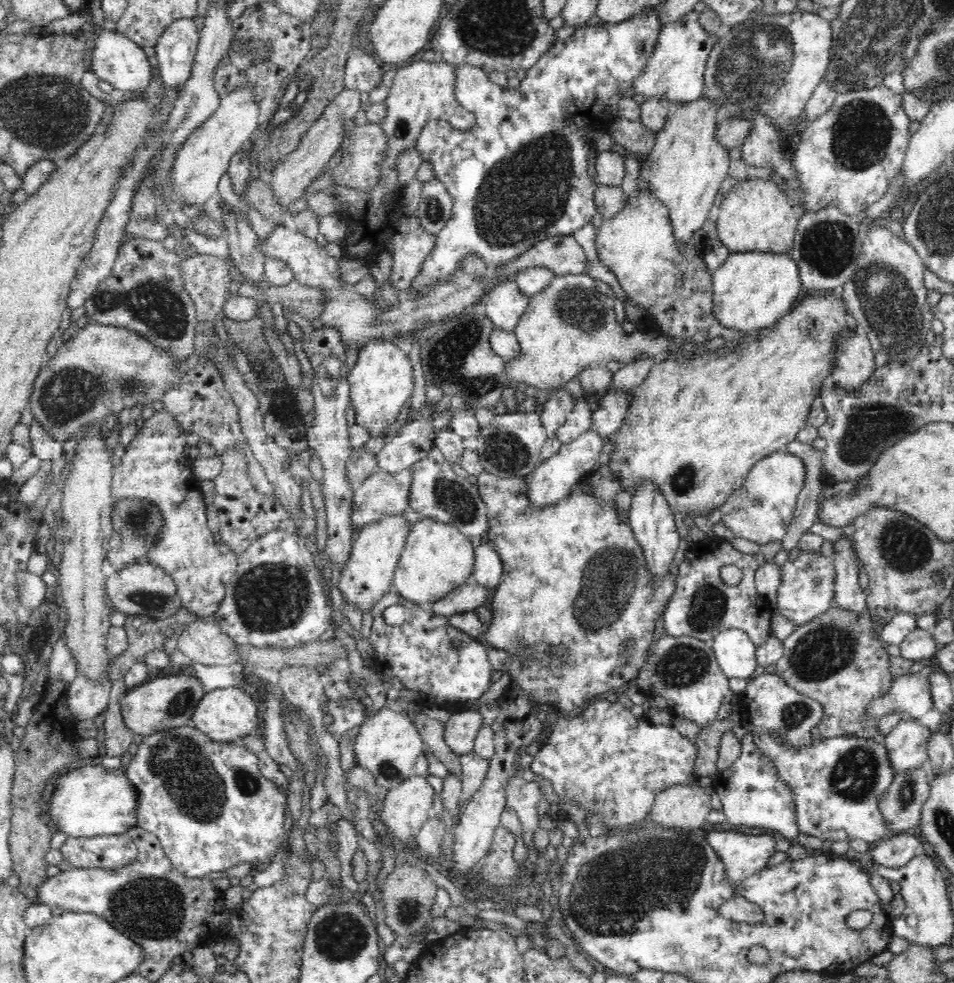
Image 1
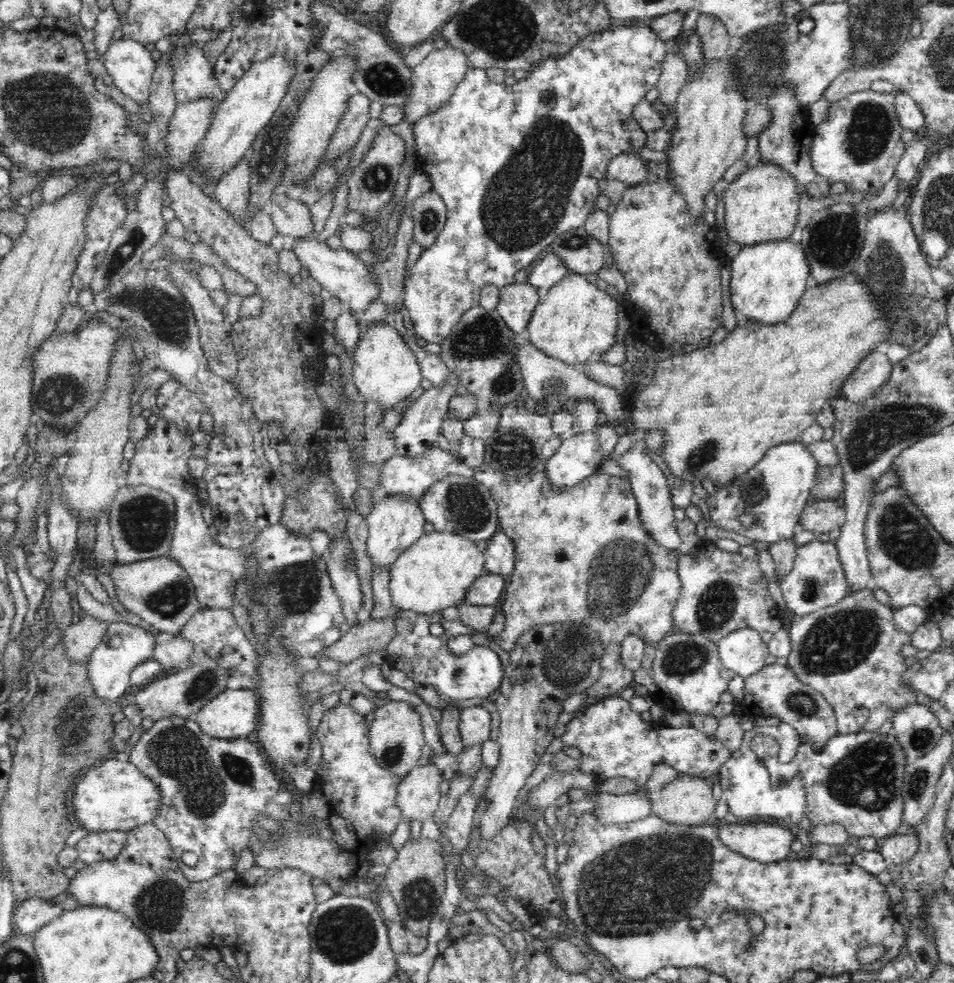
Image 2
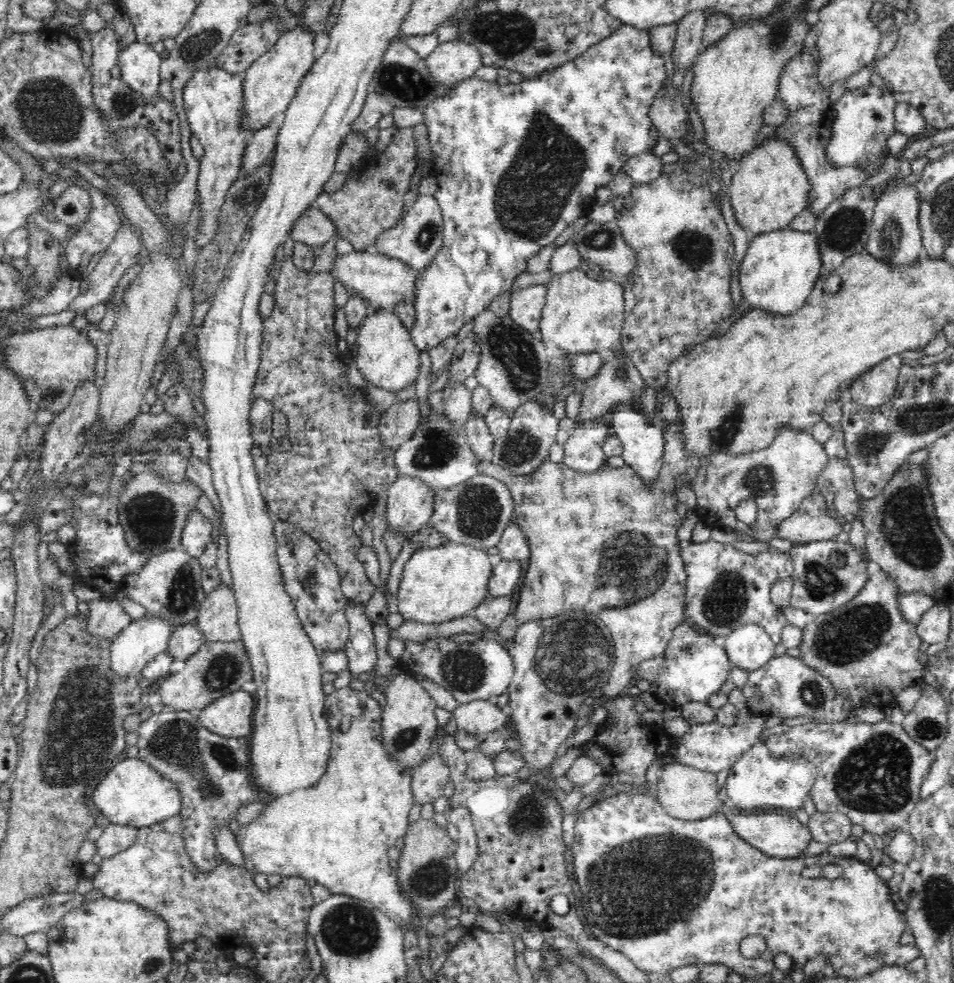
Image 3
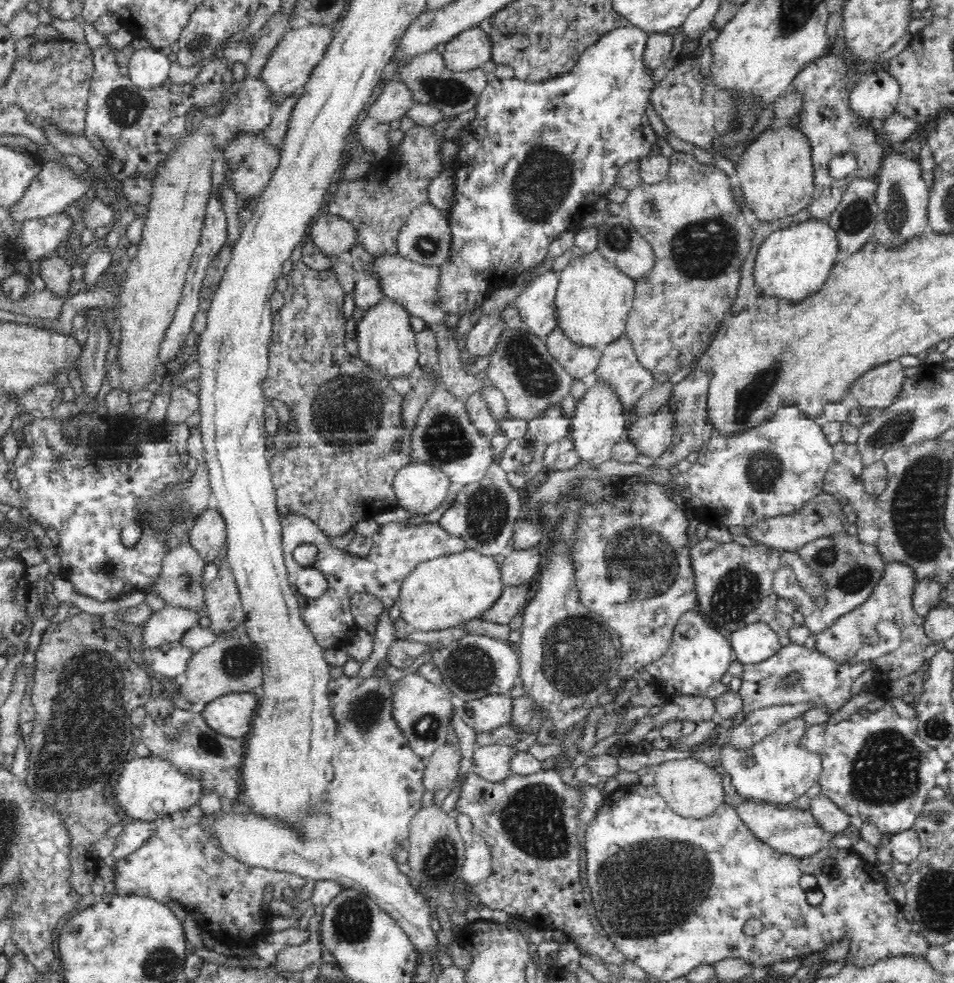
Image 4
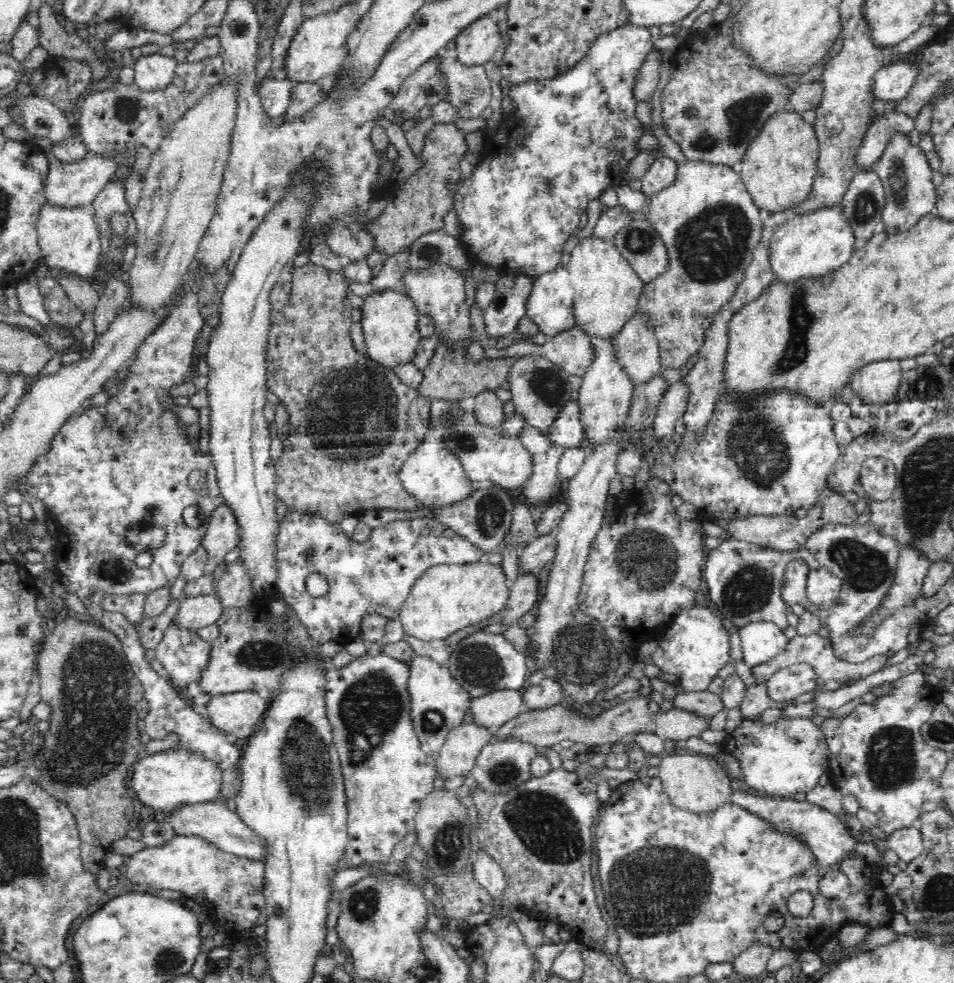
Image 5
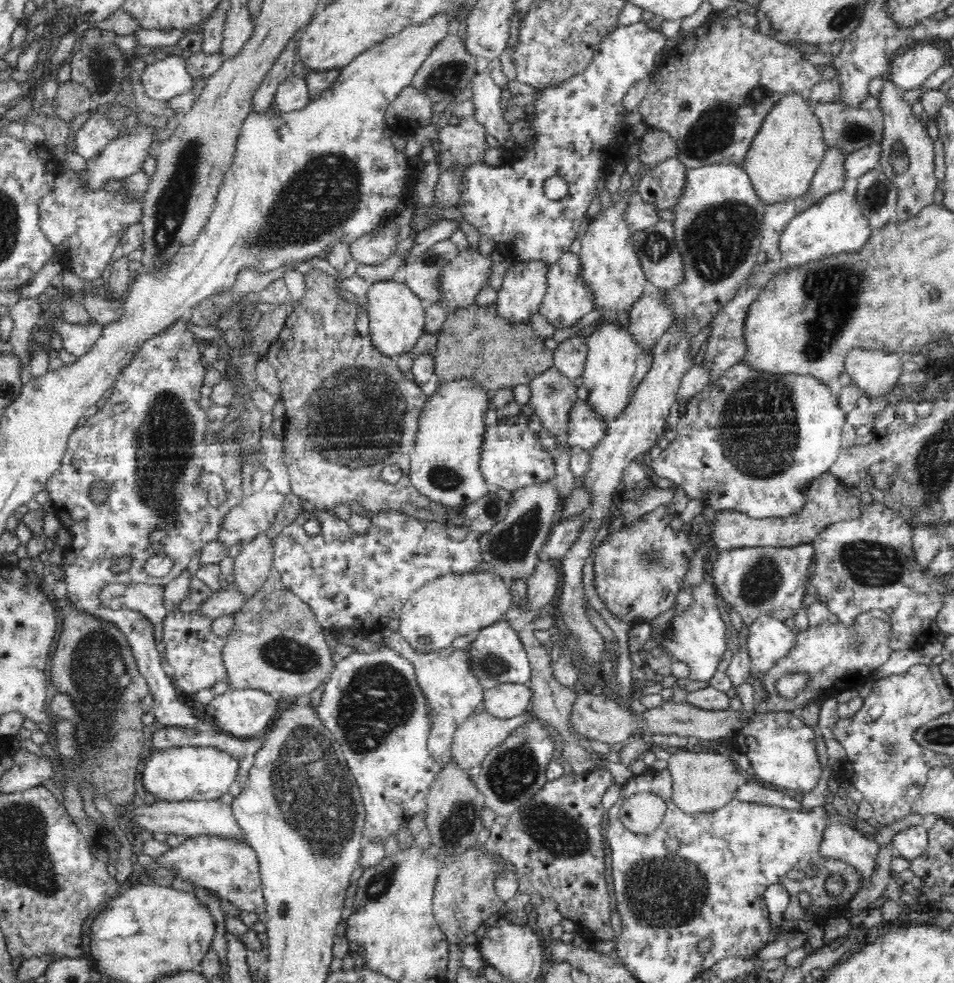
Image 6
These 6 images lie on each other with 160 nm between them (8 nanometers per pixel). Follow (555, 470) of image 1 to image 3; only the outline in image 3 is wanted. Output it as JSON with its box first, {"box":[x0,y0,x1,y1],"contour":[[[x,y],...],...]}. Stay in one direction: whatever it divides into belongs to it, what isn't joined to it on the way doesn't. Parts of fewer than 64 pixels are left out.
{"box":[563,415,612,472],"contour":[[[607,415],[578,420],[572,436],[563,446],[563,462],[568,467],[590,472],[606,464],[603,444],[612,434],[611,429],[610,417]]]}

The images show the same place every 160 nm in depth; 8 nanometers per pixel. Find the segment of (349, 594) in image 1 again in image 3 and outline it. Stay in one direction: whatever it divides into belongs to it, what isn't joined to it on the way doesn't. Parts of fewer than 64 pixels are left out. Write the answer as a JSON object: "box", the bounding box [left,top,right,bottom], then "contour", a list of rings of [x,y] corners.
{"box":[387,475,437,538],"contour":[[[402,475],[387,490],[387,532],[396,531],[410,538],[429,524],[434,514],[437,489],[418,477]]]}

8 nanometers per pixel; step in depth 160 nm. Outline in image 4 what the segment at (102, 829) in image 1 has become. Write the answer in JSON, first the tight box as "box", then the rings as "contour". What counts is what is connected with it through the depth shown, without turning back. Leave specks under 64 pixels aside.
{"box":[114,754,205,822],"contour":[[[150,754],[148,757],[136,757],[123,769],[122,777],[114,785],[118,803],[129,820],[154,822],[174,812],[199,805],[205,794],[205,785],[197,777],[182,773],[170,760]]]}

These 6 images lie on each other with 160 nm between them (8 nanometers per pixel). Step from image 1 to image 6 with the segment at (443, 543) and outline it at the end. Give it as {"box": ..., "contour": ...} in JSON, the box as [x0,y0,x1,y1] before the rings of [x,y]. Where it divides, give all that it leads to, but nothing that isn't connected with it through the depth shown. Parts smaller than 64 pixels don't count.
{"box":[398,570,513,652],"contour":[[[490,570],[440,576],[410,595],[400,613],[398,631],[418,652],[438,652],[451,647],[458,636],[498,622],[513,604],[510,588]]]}

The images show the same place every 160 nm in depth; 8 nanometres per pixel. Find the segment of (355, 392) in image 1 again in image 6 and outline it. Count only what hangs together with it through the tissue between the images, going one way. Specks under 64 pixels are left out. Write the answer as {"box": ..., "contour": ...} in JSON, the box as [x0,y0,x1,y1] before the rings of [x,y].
{"box":[366,281,427,358],"contour":[[[379,281],[369,288],[366,302],[368,305],[368,317],[370,326],[370,338],[373,346],[380,349],[382,353],[397,358],[401,354],[408,354],[410,349],[416,345],[423,333],[425,333],[425,312],[427,303],[422,301],[414,292],[404,283]]]}

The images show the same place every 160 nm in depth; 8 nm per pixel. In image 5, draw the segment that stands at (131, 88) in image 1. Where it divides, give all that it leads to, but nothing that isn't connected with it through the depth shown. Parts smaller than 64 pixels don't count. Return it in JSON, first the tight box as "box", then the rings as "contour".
{"box":[134,53,178,92],"contour":[[[160,53],[141,56],[135,61],[134,82],[144,92],[161,91],[170,86],[177,70],[178,62]]]}

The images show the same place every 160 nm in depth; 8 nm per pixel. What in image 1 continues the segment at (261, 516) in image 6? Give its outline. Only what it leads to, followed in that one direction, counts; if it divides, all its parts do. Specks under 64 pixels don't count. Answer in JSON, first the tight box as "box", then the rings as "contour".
{"box":[112,408,238,619],"contour":[[[164,408],[156,411],[126,447],[122,463],[114,466],[112,496],[114,502],[126,497],[150,499],[160,507],[166,521],[160,543],[137,562],[150,561],[174,575],[182,606],[203,619],[216,614],[224,602],[226,588],[237,570],[238,554],[230,547],[218,544],[206,523],[202,481],[193,476],[192,460],[184,453],[186,435]]]}

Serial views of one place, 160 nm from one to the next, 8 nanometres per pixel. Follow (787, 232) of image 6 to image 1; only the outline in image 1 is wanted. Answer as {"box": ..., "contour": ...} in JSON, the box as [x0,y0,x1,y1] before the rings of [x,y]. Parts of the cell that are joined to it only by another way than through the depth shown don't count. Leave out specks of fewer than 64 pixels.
{"box":[714,253,804,334],"contour":[[[730,253],[714,272],[714,315],[723,326],[742,333],[751,334],[778,323],[804,291],[800,268],[789,253]]]}

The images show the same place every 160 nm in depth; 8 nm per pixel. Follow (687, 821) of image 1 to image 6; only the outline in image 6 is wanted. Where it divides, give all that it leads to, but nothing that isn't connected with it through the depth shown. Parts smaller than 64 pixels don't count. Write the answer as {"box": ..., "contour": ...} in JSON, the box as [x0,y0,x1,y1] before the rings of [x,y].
{"box":[668,749,749,815],"contour":[[[680,749],[668,760],[673,777],[673,802],[686,815],[709,814],[734,799],[734,793],[745,784],[749,775],[743,774],[730,757],[716,752],[693,752]]]}

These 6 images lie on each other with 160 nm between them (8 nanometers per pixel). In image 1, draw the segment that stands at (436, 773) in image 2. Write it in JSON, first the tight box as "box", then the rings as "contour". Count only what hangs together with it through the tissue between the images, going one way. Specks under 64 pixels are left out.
{"box":[374,776,434,845],"contour":[[[417,776],[388,791],[380,813],[374,816],[402,844],[412,845],[422,825],[433,812],[434,788],[428,776]]]}

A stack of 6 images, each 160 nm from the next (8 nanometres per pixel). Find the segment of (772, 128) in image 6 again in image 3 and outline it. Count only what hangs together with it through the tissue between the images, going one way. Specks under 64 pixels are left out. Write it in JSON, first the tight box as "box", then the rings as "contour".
{"box":[728,135,811,237],"contour":[[[774,135],[742,154],[728,193],[738,224],[752,237],[788,229],[792,220],[807,208],[811,186],[794,143]]]}

